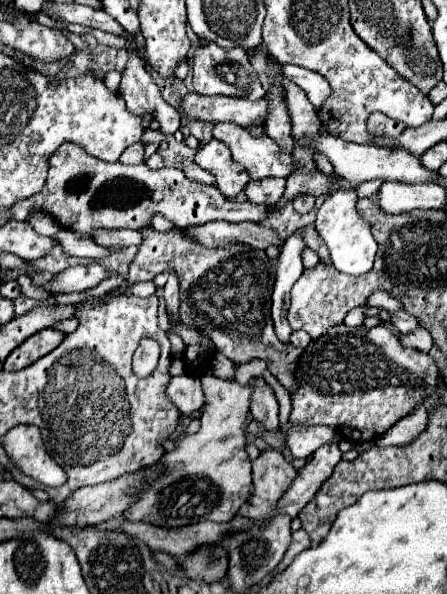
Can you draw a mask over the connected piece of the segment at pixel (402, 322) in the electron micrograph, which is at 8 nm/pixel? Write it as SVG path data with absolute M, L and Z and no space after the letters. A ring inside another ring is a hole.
M406 311L394 313L394 315L392 315L392 325L394 325L400 333L412 333L412 331L416 331L418 327L422 327L422 323L420 323L414 315L410 315L410 313L406 313Z

